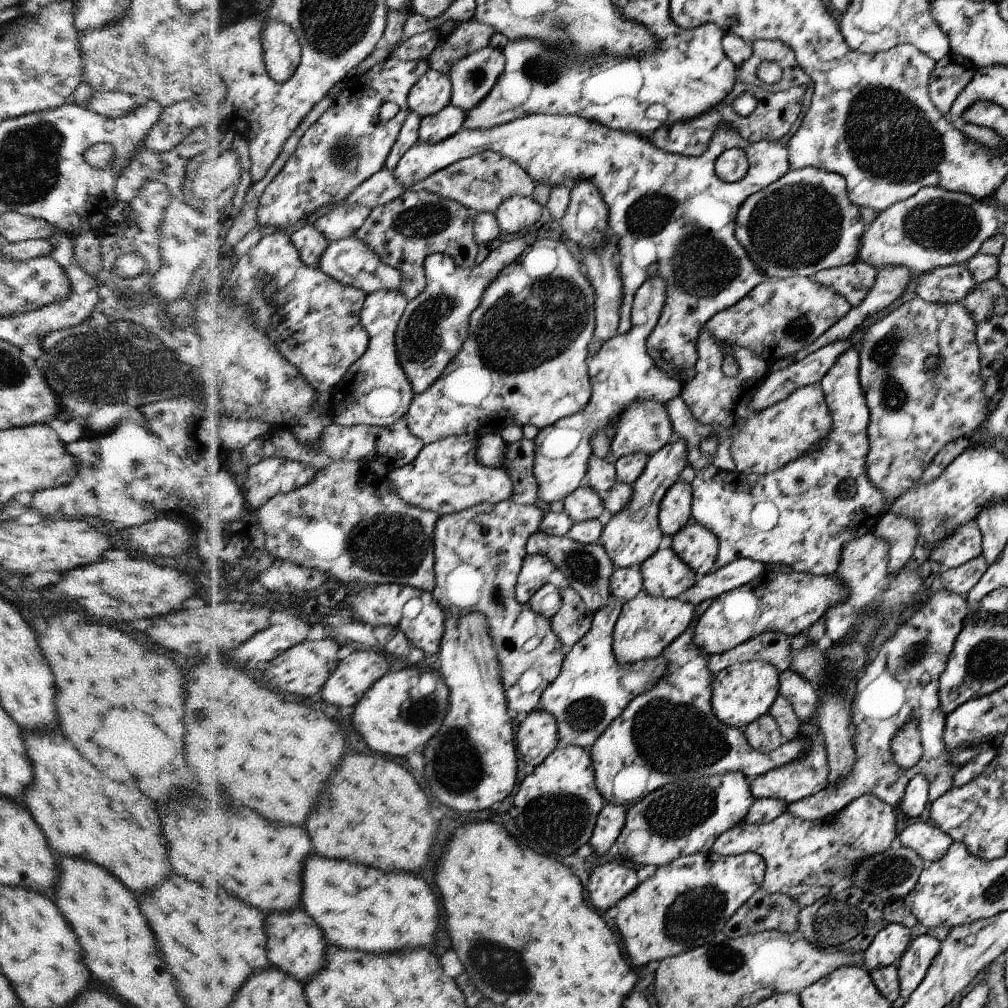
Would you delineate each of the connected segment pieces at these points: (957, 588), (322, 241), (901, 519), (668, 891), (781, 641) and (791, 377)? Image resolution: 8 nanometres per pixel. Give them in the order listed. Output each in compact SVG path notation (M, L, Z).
M981 554L961 567L942 570L940 580L946 591L967 595L983 578L989 566L986 557Z
M311 222L296 231L292 237L301 252L302 260L309 267L320 268L321 260L329 249L331 242L323 232L320 232L315 222Z
M888 512L875 524L874 535L891 544L890 575L896 575L911 562L919 528L910 518L900 513Z
M712 850L658 867L653 876L616 904L616 926L632 964L661 961L713 944L732 915L761 888L766 870L767 864L758 853L722 856Z
M768 631L750 640L747 640L741 645L735 646L729 651L723 652L722 654L715 654L708 658L708 668L714 676L721 670L728 668L729 666L745 663L748 661L764 661L768 664L774 665L780 673L783 670L791 668L791 642L789 637L784 633L775 633L774 631Z
M850 339L836 341L809 354L801 361L794 361L789 367L781 371L771 371L766 380L764 380L764 384L755 392L754 398L751 400L751 408L755 409L756 412L763 411L773 404L787 399L795 390L803 386L820 383L823 376L831 370L832 365L838 362L840 355L843 355L850 347L854 347L854 345L850 343Z

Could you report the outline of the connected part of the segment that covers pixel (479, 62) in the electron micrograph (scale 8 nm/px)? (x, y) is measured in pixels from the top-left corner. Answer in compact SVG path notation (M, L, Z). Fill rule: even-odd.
M490 46L460 59L450 73L454 84L453 104L465 112L476 108L493 90L505 67L503 50Z

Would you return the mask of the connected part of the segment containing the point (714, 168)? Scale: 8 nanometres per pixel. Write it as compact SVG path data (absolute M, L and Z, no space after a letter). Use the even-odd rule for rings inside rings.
M536 113L533 115L528 115L527 117L513 120L512 122L501 124L498 127L492 127L489 129L467 129L462 128L456 133L456 136L445 140L440 144L428 144L419 141L414 148L411 148L400 161L398 168L394 171L395 176L399 182L408 189L412 189L420 184L423 180L434 176L437 172L456 164L456 161L468 158L469 156L484 152L484 151L496 151L497 153L503 154L519 164L536 182L536 184L550 185L552 188L566 187L571 191L581 180L587 179L588 181L594 182L598 190L601 192L603 199L607 203L607 207L610 209L610 234L618 238L619 252L618 252L618 267L620 268L620 276L623 279L623 304L622 304L622 318L619 320L619 330L618 334L624 334L631 330L631 312L634 310L634 300L638 293L640 287L647 282L648 279L652 277L660 277L664 279L666 283L665 286L665 301L657 320L654 330L650 333L647 338L647 351L650 353L652 360L655 364L662 369L662 372L667 373L674 380L679 380L680 385L683 386L686 383L690 383L692 379L695 378L695 364L699 360L698 351L698 340L699 332L703 330L708 322L716 314L724 309L730 308L743 299L750 291L754 290L756 286L763 283L768 278L767 273L765 273L757 264L752 260L752 257L747 253L747 249L744 248L743 244L735 235L735 226L737 225L736 216L738 209L742 206L742 203L756 191L765 189L770 183L776 182L779 178L786 175L788 171L791 170L788 148L782 146L778 141L771 141L770 139L762 139L758 142L751 142L749 140L744 140L743 136L740 136L731 125L721 125L715 135L710 141L709 147L706 149L704 154L699 157L689 157L682 156L678 153L668 152L666 149L658 148L650 140L646 140L640 134L627 133L626 131L621 131L618 129L612 129L607 125L601 125L597 121L589 121L587 118L578 115L548 115L542 113ZM734 147L741 148L744 150L747 156L747 161L749 162L749 169L744 178L739 181L728 183L719 175L718 164L722 154L728 149L733 149Z

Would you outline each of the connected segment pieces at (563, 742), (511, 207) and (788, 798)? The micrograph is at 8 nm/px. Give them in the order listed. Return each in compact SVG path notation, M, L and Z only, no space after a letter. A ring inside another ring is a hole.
M611 596L604 608L594 612L590 630L566 651L559 678L543 692L539 700L538 708L552 713L558 721L560 748L576 745L590 750L631 700L654 688L667 671L669 662L663 654L655 659L630 664L620 664L616 660L614 630L623 604L620 599Z
M513 196L505 200L494 215L499 222L501 239L504 239L507 234L534 226L542 216L542 208L538 206L538 202L532 196Z
M801 722L798 738L800 736L807 737L810 744L807 751L799 756L799 759L785 764L783 767L773 768L763 775L749 779L751 793L756 799L782 799L791 804L797 800L816 794L828 786L829 762L825 751L825 740L817 722Z

